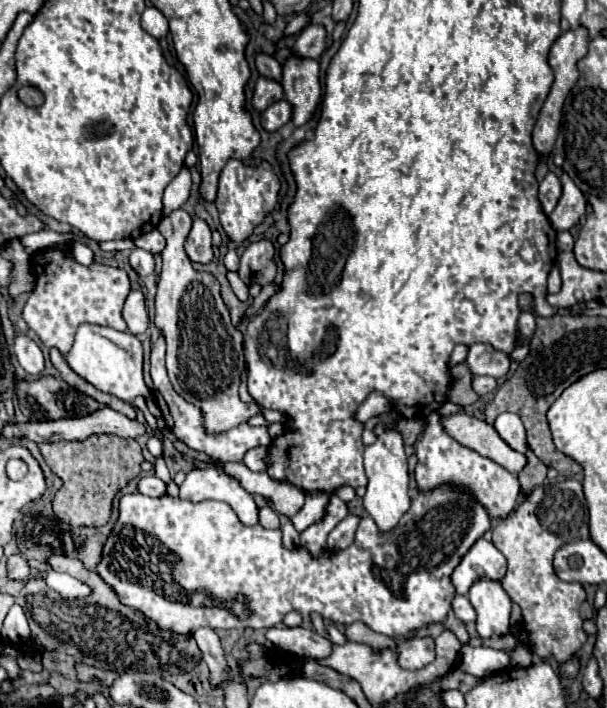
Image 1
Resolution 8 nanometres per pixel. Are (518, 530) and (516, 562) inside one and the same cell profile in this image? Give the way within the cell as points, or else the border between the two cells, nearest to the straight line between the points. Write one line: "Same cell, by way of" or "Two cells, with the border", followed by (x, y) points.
Same cell, by way of (522, 541)

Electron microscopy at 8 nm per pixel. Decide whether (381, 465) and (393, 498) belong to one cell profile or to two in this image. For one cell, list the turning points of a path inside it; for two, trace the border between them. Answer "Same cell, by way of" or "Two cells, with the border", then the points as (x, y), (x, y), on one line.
Same cell, by way of (380, 484)

